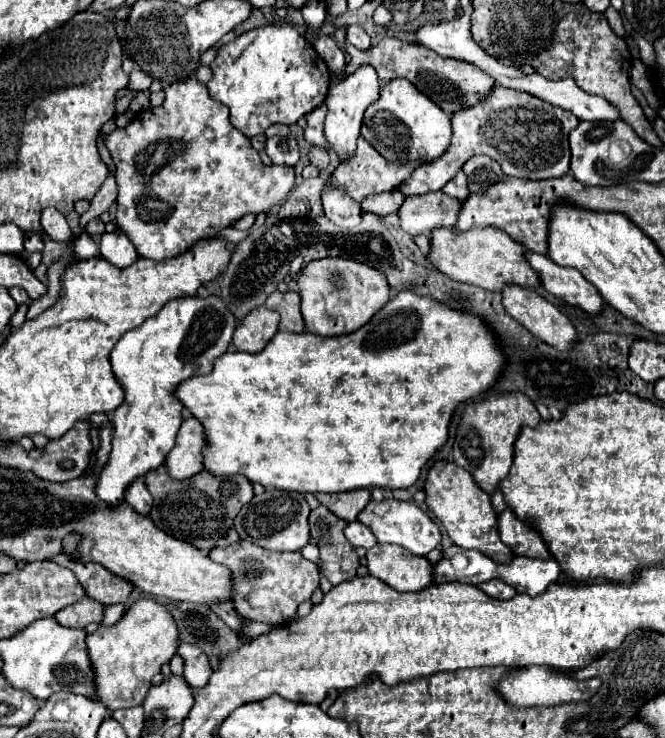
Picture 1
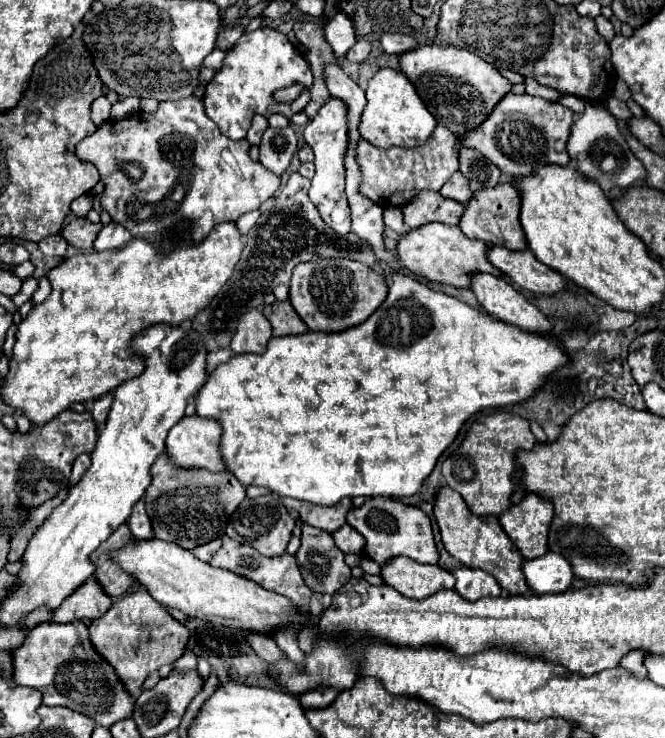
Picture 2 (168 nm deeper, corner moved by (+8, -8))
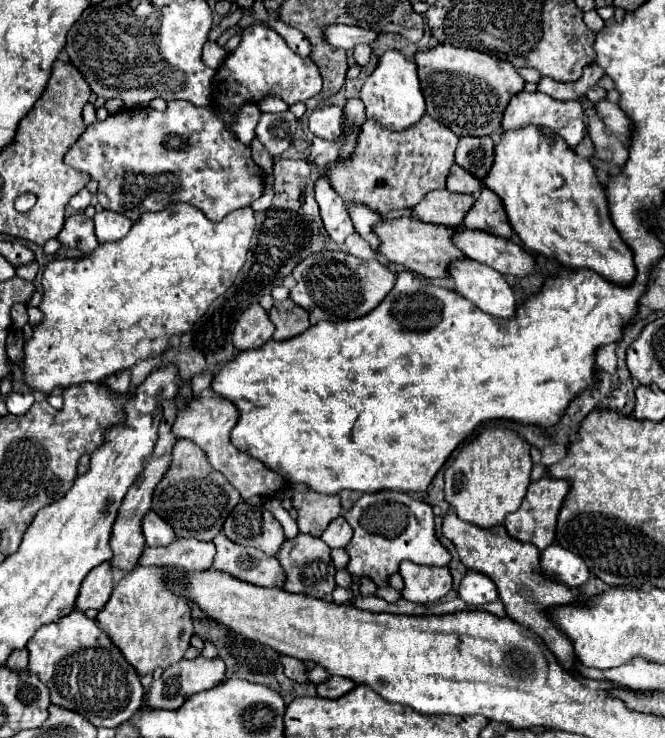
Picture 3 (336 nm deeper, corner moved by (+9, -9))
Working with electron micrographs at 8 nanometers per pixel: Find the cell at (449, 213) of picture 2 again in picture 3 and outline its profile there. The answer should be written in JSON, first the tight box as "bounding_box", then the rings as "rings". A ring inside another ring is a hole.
{"bounding_box":[412,190,474,226],"rings":[[[434,190],[428,192],[414,208],[412,212],[424,220],[424,222],[432,222],[432,224],[444,224],[444,226],[460,226],[466,212],[472,208],[474,204],[474,196],[468,194],[452,194],[448,190]]]}

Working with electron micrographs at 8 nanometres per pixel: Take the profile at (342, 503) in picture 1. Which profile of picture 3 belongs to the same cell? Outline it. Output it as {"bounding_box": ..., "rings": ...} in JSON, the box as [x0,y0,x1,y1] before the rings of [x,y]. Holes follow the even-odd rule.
{"bounding_box":[282,490,342,536],"rings":[[[282,490],[284,496],[290,496],[296,512],[298,512],[298,532],[306,532],[312,536],[322,536],[324,528],[334,520],[342,508],[340,508],[340,498],[338,496],[324,496],[318,492],[290,492]]]}

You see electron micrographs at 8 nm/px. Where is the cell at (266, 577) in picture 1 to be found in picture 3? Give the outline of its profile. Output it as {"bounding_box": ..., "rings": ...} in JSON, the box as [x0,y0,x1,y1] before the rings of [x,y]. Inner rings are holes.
{"bounding_box":[212,532,284,586],"rings":[[[222,532],[214,538],[214,544],[216,556],[212,566],[216,570],[256,586],[284,586],[284,572],[274,556],[266,556],[264,552],[258,552],[254,548],[238,546],[232,540],[228,540]]]}

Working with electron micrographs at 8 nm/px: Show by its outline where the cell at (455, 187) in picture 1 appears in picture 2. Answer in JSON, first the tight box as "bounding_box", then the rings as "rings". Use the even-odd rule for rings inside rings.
{"bounding_box":[439,171,473,203],"rings":[[[455,171],[455,175],[439,189],[439,193],[445,199],[453,199],[453,201],[459,201],[459,203],[467,203],[473,195],[467,187],[467,179],[463,179],[463,175],[459,171]]]}

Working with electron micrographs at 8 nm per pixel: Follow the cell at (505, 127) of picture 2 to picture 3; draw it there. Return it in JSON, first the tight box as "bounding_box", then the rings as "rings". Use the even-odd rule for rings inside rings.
{"bounding_box":[502,92,584,148],"rings":[[[520,92],[518,96],[514,96],[514,100],[510,100],[508,108],[506,108],[506,116],[502,120],[502,130],[514,130],[526,124],[536,124],[536,126],[546,126],[550,130],[554,130],[558,136],[562,136],[566,140],[566,144],[570,148],[576,148],[576,144],[584,138],[584,110],[580,102],[562,102],[556,98],[550,98],[548,94],[542,92]]]}

